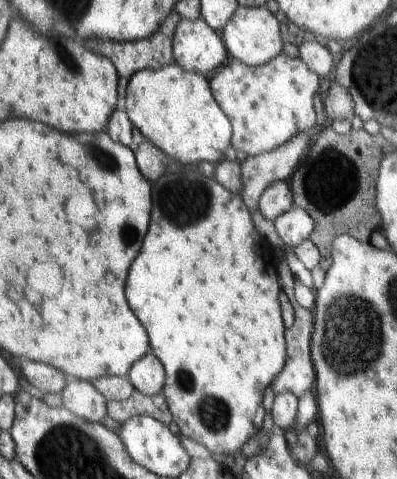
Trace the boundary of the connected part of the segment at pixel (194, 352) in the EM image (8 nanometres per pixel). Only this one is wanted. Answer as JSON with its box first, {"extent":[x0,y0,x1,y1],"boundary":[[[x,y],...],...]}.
{"extent":[127,160,286,455],"boundary":[[[177,160],[176,174],[164,174],[150,182],[151,188],[156,188],[156,212],[151,212],[152,232],[148,232],[148,240],[144,240],[144,252],[140,252],[140,260],[132,264],[132,276],[128,276],[127,300],[132,300],[132,308],[140,312],[140,320],[144,320],[144,324],[148,324],[148,332],[152,332],[150,350],[160,360],[165,371],[166,383],[162,394],[173,417],[174,430],[204,445],[210,453],[232,455],[240,451],[248,440],[259,434],[266,415],[263,408],[265,389],[273,384],[286,363],[286,329],[279,304],[279,293],[282,288],[278,282],[277,267],[274,268],[276,262],[266,264],[260,248],[261,235],[256,231],[251,212],[241,196],[224,188],[214,175],[201,174],[198,165],[197,162],[188,164]]]}

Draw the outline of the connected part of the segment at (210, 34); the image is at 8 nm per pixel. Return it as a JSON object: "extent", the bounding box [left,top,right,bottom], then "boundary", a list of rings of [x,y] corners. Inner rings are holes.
{"extent":[173,18,231,76],"boundary":[[[181,18],[174,34],[173,56],[183,70],[204,76],[231,59],[221,34],[202,18]]]}

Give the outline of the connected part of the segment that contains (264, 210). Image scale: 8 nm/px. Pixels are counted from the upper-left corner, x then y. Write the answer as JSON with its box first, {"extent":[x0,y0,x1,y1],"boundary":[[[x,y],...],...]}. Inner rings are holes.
{"extent":[259,181,294,223],"boundary":[[[288,181],[271,183],[264,190],[259,201],[259,211],[273,223],[292,208],[294,208],[293,193]]]}

